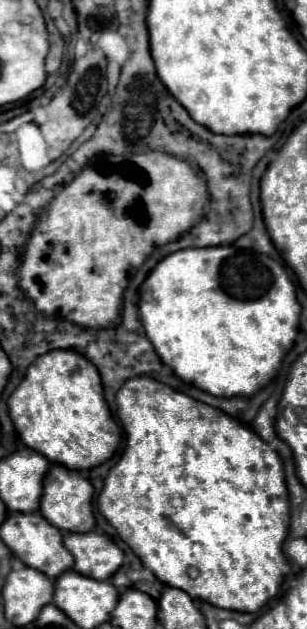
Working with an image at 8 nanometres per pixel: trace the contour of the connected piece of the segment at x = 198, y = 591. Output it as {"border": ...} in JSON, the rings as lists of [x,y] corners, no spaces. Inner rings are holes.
{"border":[[[135,377],[123,383],[123,387],[117,391],[117,417],[127,435],[127,445],[117,465],[105,477],[103,491],[97,497],[97,507],[101,515],[117,529],[119,537],[133,549],[133,553],[141,559],[143,567],[149,569],[161,583],[169,587],[177,587],[187,595],[191,595],[193,599],[207,601],[221,609],[231,609],[241,613],[259,611],[271,597],[275,597],[279,585],[283,583],[283,577],[289,573],[289,563],[283,555],[283,541],[287,537],[287,527],[289,527],[289,495],[285,487],[281,457],[253,429],[237,423],[233,417],[225,415],[219,409],[213,409],[183,393],[173,391],[163,383],[153,381],[151,377]]]}

